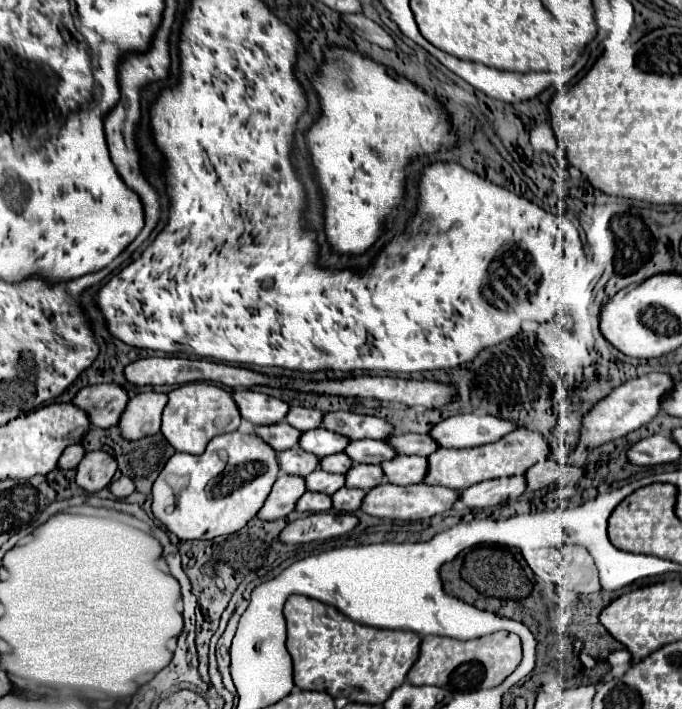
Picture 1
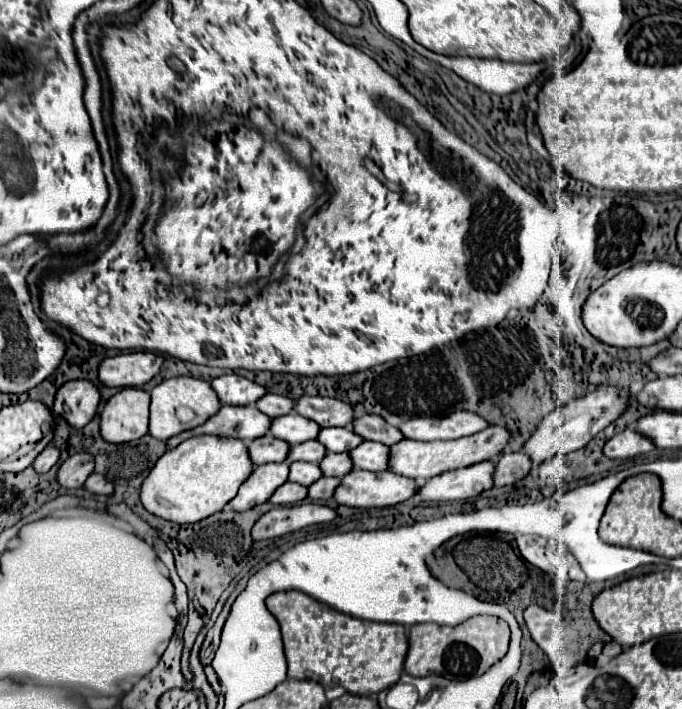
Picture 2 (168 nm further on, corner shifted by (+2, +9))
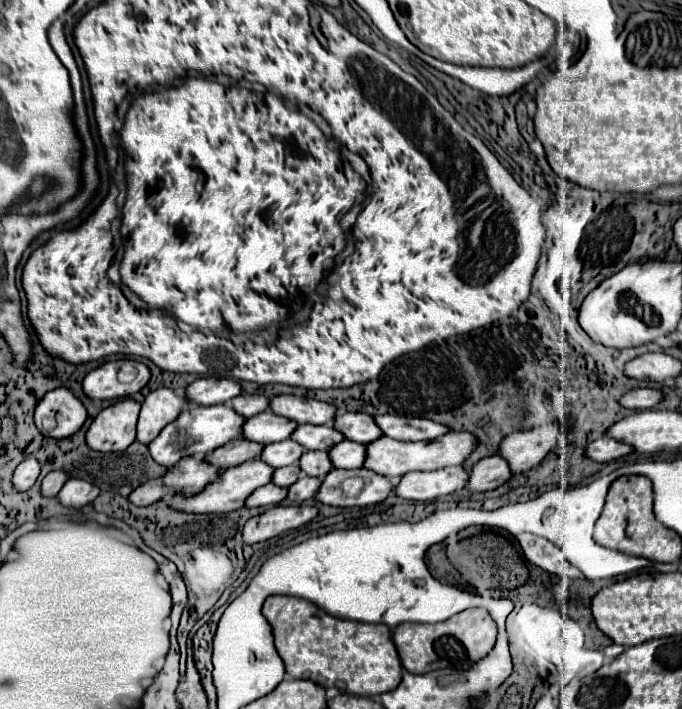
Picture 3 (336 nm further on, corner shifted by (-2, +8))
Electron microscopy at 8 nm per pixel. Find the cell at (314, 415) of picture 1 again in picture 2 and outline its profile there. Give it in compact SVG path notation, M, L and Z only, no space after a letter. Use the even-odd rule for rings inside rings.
M267 394L267 396L263 396L263 400L259 400L257 408L259 408L261 412L265 412L267 416L271 416L271 418L277 418L277 416L285 416L285 414L293 412L293 408L295 408L295 402L293 402L289 396Z

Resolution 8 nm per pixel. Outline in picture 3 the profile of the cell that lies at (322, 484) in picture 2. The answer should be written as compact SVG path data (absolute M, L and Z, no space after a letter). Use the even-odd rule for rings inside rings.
M303 475L293 485L287 487L287 501L289 503L311 501L315 497L315 489L319 489L319 479L317 477Z

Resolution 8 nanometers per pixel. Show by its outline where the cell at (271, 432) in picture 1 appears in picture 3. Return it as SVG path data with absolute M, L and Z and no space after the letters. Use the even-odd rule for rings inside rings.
M187 405L175 421L163 427L163 431L147 445L147 449L155 459L155 463L163 467L173 467L183 457L203 457L205 453L211 453L211 449L221 447L227 441L239 437L239 425L243 425L243 421L245 417L239 417L229 405L211 405L211 407Z

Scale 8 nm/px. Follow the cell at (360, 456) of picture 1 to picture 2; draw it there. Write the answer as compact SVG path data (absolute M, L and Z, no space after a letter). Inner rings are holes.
M321 428L317 440L327 446L329 452L351 452L365 442L351 428Z

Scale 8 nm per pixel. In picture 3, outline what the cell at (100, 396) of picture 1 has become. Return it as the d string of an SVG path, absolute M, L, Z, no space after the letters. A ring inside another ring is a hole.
M65 387L49 391L35 407L35 427L53 439L63 439L81 429L87 419L87 411L81 401Z

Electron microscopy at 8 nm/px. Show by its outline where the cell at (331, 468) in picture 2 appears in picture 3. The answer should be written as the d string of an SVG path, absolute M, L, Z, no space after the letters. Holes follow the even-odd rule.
M307 451L299 457L299 467L305 475L311 475L311 477L323 477L323 473L329 473L331 471L331 461L327 457L327 453L323 451Z

